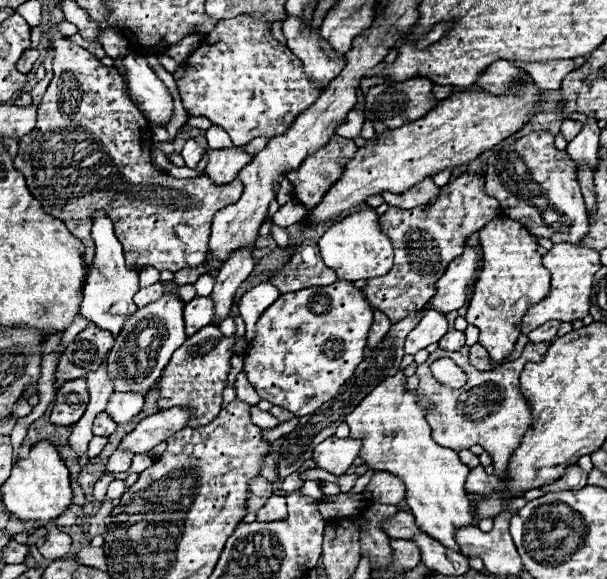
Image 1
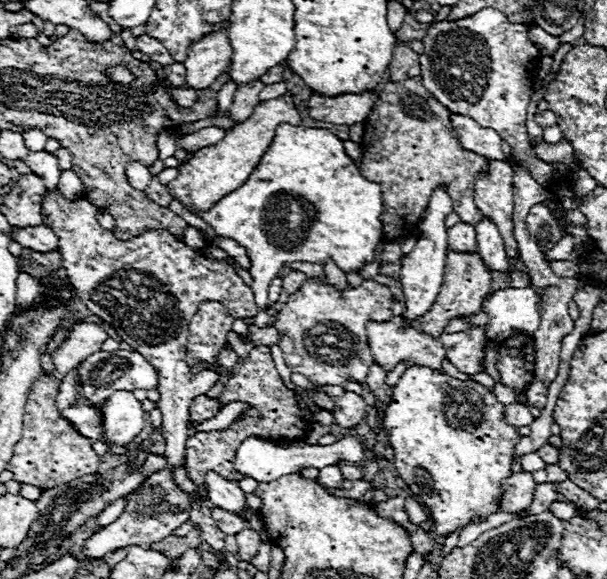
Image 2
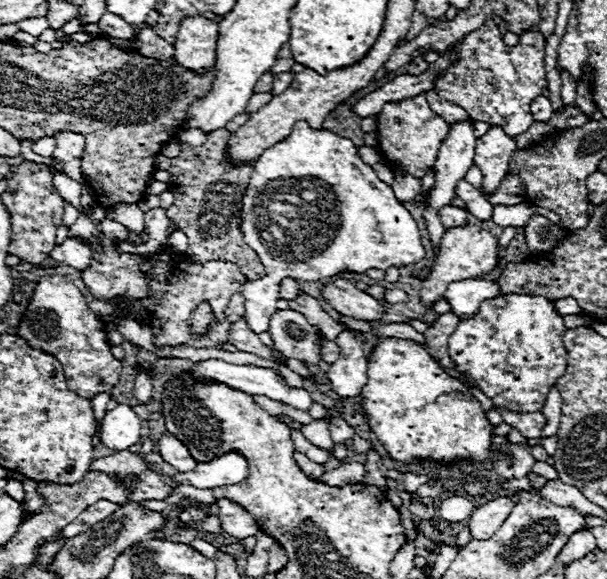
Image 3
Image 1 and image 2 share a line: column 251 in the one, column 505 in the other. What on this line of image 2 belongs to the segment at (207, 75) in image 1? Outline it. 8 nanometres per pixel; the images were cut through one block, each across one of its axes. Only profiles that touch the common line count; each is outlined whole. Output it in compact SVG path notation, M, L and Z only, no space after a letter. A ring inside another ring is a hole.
M484 8L482 12L476 12L474 16L462 20L442 20L430 24L426 36L422 38L422 44L424 44L424 54L420 54L418 60L420 60L420 78L426 90L430 90L430 94L434 94L434 98L438 98L438 102L442 102L450 112L474 118L480 126L490 126L498 130L500 138L510 144L512 158L524 162L530 174L534 174L534 180L540 186L548 188L554 180L554 168L534 158L526 132L526 108L530 104L530 90L540 60L540 50L528 38L526 26L510 22L506 14L494 8Z

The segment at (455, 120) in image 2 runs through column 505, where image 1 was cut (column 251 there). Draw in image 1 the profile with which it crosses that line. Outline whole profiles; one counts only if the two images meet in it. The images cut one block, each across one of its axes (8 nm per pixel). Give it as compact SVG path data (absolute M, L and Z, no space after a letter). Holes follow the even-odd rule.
M230 146L220 150L210 150L210 162L204 170L206 176L214 184L232 182L242 166L246 166L252 160L252 154L246 152L246 146Z

